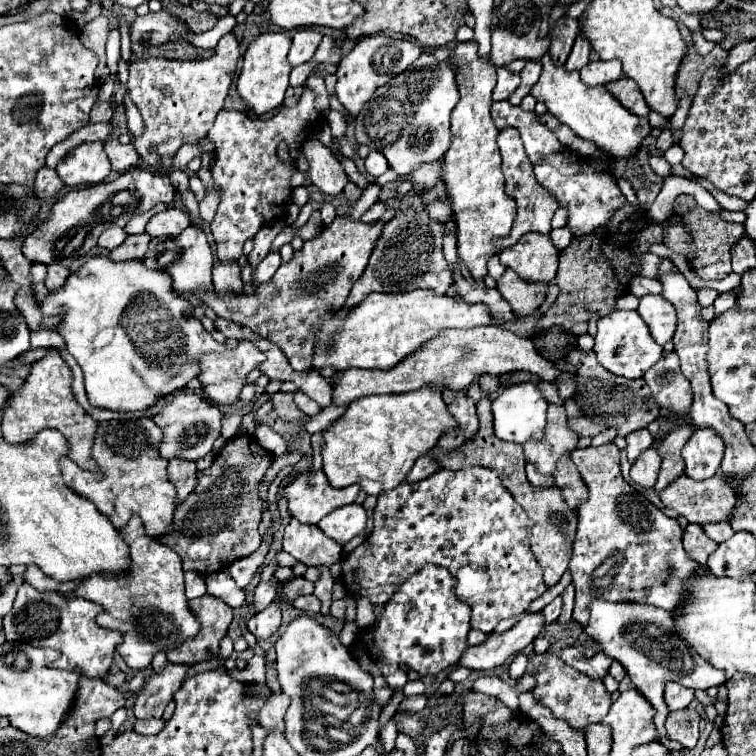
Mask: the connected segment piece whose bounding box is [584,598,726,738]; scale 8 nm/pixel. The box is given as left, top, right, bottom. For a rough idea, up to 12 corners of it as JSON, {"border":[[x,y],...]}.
{"border":[[594,598],[584,632],[626,668],[666,736],[664,684],[726,682],[666,610]]}

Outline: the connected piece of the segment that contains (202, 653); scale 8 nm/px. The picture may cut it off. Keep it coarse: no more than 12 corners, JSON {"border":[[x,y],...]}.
{"border":[[210,594],[190,600],[200,632],[170,650],[168,662],[216,656],[232,608]]}

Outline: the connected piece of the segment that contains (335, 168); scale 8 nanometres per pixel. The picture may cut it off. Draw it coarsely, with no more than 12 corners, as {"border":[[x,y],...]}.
{"border":[[314,138],[304,142],[310,182],[340,194],[350,182],[336,156]]}

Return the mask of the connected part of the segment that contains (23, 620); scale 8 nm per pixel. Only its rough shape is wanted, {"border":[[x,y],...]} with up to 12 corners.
{"border":[[24,582],[2,618],[8,640],[62,652],[62,668],[110,672],[122,636],[102,606]]}

